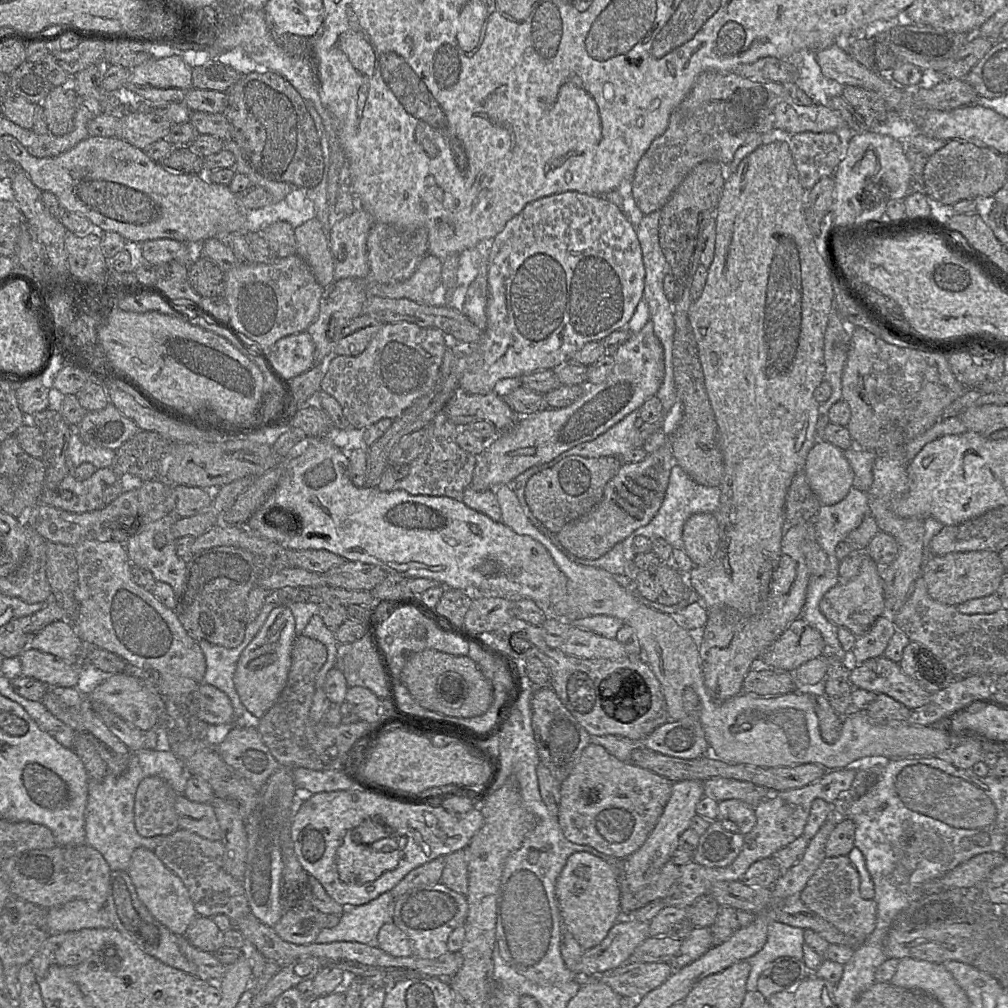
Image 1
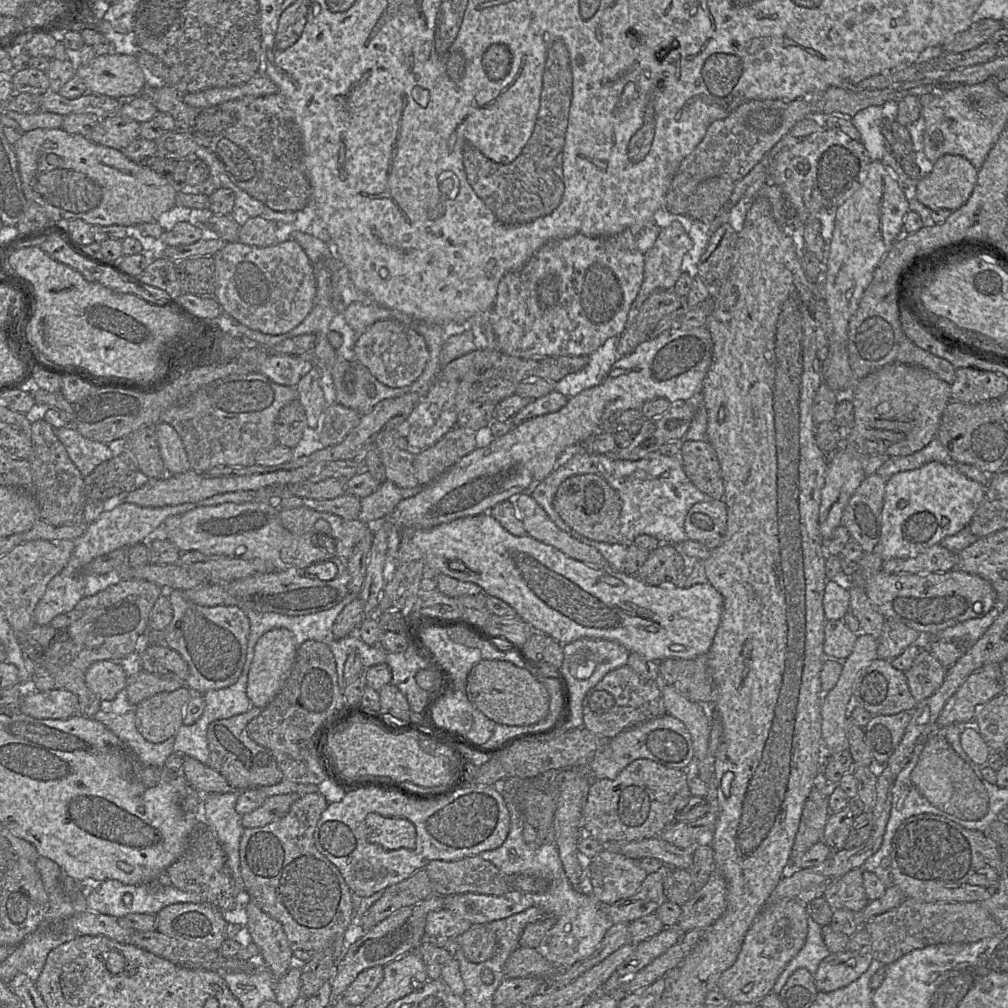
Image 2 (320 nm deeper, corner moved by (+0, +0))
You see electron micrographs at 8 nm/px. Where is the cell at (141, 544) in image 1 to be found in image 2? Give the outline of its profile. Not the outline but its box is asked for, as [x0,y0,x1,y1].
[162,590,250,695]

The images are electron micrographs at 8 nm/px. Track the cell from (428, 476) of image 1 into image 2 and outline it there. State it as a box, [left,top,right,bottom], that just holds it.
[375,426,476,488]

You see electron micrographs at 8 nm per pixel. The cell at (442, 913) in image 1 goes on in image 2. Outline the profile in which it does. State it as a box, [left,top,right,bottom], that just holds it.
[444,889,533,925]

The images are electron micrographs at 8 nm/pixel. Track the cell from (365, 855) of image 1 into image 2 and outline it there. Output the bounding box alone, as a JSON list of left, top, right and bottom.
[366,813,416,850]

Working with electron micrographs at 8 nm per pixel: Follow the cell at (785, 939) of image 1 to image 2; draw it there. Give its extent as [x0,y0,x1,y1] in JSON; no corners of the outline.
[772,915,831,994]

